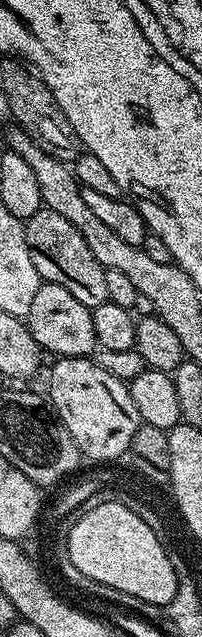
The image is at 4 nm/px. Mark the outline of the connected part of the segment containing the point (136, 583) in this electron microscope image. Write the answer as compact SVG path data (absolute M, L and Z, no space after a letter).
M118 502L111 504L94 503L89 513L80 513L67 532L69 558L74 566L87 576L93 584L101 584L120 593L122 597L130 596L133 600L142 600L145 604L166 606L176 594L177 578L172 569L167 552L155 536L155 531L133 513L127 505Z

